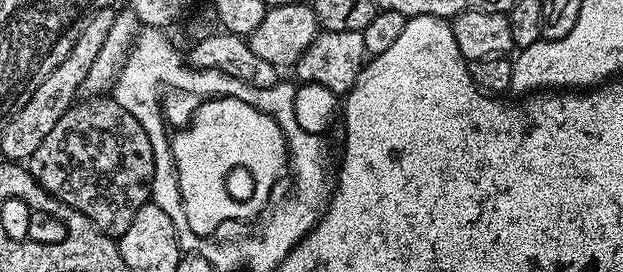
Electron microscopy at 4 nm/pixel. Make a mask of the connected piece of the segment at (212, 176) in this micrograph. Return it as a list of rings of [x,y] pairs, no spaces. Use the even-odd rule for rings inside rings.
[[[159,76],[159,82],[153,82],[153,86],[161,88],[153,98],[149,98],[149,102],[153,102],[155,108],[145,110],[143,114],[147,118],[157,116],[159,118],[159,126],[163,126],[171,134],[171,136],[163,138],[163,146],[173,146],[175,148],[175,152],[173,152],[173,158],[175,158],[175,180],[179,180],[181,206],[187,204],[187,214],[189,214],[191,226],[195,230],[207,232],[213,226],[217,226],[219,220],[238,222],[247,228],[255,228],[255,220],[257,220],[257,226],[261,226],[264,221],[260,217],[268,211],[271,191],[274,190],[275,184],[281,183],[284,176],[285,190],[297,190],[299,188],[297,186],[299,184],[297,170],[293,170],[293,165],[291,165],[291,145],[283,136],[283,124],[277,122],[277,118],[273,118],[269,114],[257,114],[257,104],[247,102],[241,96],[227,94],[227,92],[189,94],[191,102],[195,102],[193,108],[189,110],[189,114],[187,114],[187,118],[183,122],[173,122],[171,116],[167,114],[167,96],[171,92],[183,92],[183,86],[179,90],[179,88],[175,88],[175,84],[165,82],[161,76]],[[231,166],[249,166],[249,170],[253,170],[253,180],[255,180],[255,184],[259,184],[259,189],[254,194],[259,200],[259,204],[253,204],[253,206],[259,206],[259,208],[239,208],[227,198],[228,194],[225,194],[225,188],[223,188],[223,174]]]

